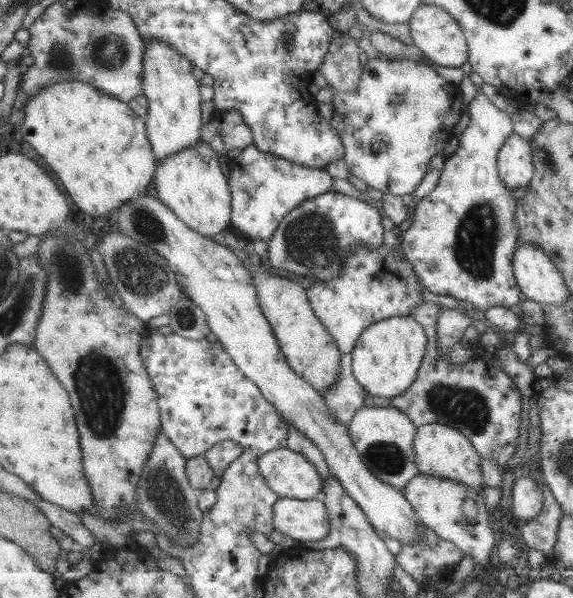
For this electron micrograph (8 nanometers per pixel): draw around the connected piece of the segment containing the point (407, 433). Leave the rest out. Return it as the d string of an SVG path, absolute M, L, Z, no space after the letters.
M393 405L360 409L350 425L350 433L366 464L388 484L405 490L422 470L418 464L415 440L420 426L407 413Z

